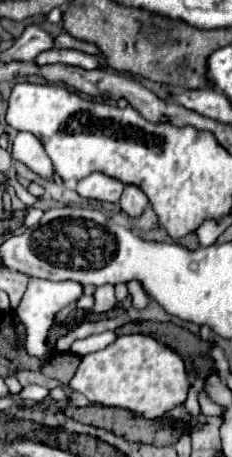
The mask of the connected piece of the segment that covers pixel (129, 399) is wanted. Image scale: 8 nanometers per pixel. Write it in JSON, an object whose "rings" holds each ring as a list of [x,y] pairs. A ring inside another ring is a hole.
{"rings":[[[145,334],[119,336],[107,348],[87,354],[71,380],[71,390],[85,394],[93,404],[125,408],[149,420],[157,420],[181,406],[187,398],[187,388],[189,380],[183,360]]]}

